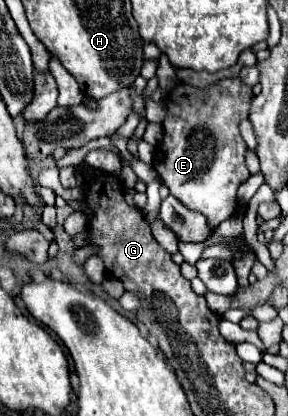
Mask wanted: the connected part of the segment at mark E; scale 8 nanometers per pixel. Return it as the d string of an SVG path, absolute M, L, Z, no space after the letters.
M240 77L222 79L206 89L178 83L166 99L164 141L156 149L154 169L158 169L158 177L170 189L170 195L186 207L202 211L212 227L236 213L236 191L250 177L244 161L248 147L238 123L248 119L252 99L252 87L242 83Z

